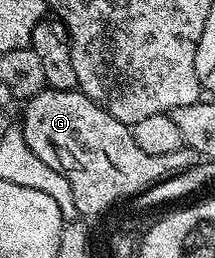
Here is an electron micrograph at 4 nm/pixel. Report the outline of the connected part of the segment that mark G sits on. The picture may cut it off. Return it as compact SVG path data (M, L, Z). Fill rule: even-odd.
M44 88L42 92L23 102L24 118L18 122L18 128L24 134L26 147L46 163L46 167L54 167L70 183L70 191L74 191L74 207L78 207L80 217L96 217L104 213L115 201L123 197L135 198L141 193L148 181L156 180L156 177L168 175L174 177L179 173L187 171L188 168L198 164L198 155L193 149L187 147L178 151L169 151L167 155L149 155L146 151L138 148L134 143L134 135L131 128L124 125L114 115L110 115L102 107L95 105L79 88L74 89L49 89Z

